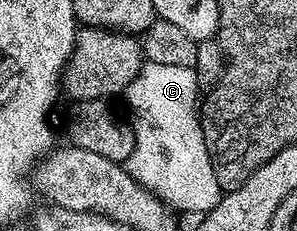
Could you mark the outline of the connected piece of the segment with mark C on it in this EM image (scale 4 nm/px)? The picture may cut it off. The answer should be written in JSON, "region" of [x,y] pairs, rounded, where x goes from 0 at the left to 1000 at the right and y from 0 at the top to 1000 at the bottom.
{"region":[[[481,268],[465,329],[421,385],[418,429],[438,442],[451,494],[451,641],[418,719],[475,810],[495,810],[522,853],[599,922],[670,913],[697,922],[751,853],[754,831],[714,749],[714,697],[687,628],[680,519],[673,511],[673,381],[650,290],[606,294],[599,281],[539,281]]]}

